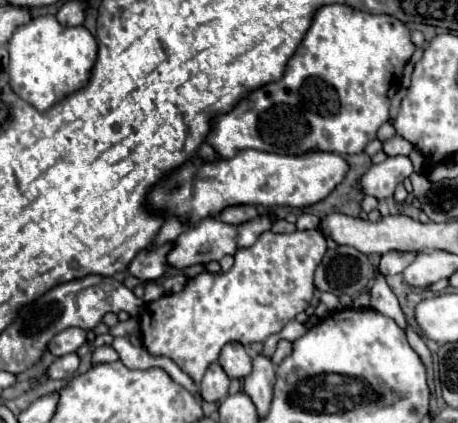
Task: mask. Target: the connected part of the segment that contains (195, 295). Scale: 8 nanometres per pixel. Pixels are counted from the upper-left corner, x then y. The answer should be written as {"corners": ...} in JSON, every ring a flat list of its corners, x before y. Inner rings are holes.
{"corners":[[317,229,311,231,295,231,289,235,277,235,265,231,253,247,239,249,233,257,235,263,225,273,199,273,197,277,189,279,185,289,175,295,163,295,157,301,145,305,139,325,143,335,143,345,151,355,161,355,173,359,195,383,203,379,203,373,211,363,217,361,219,351,225,343,239,341,249,345,253,341,265,341,269,335,279,333,283,325,295,319,297,313,305,311,311,303,315,293,313,273,315,267,321,263,327,251,327,241,319,235]]}

